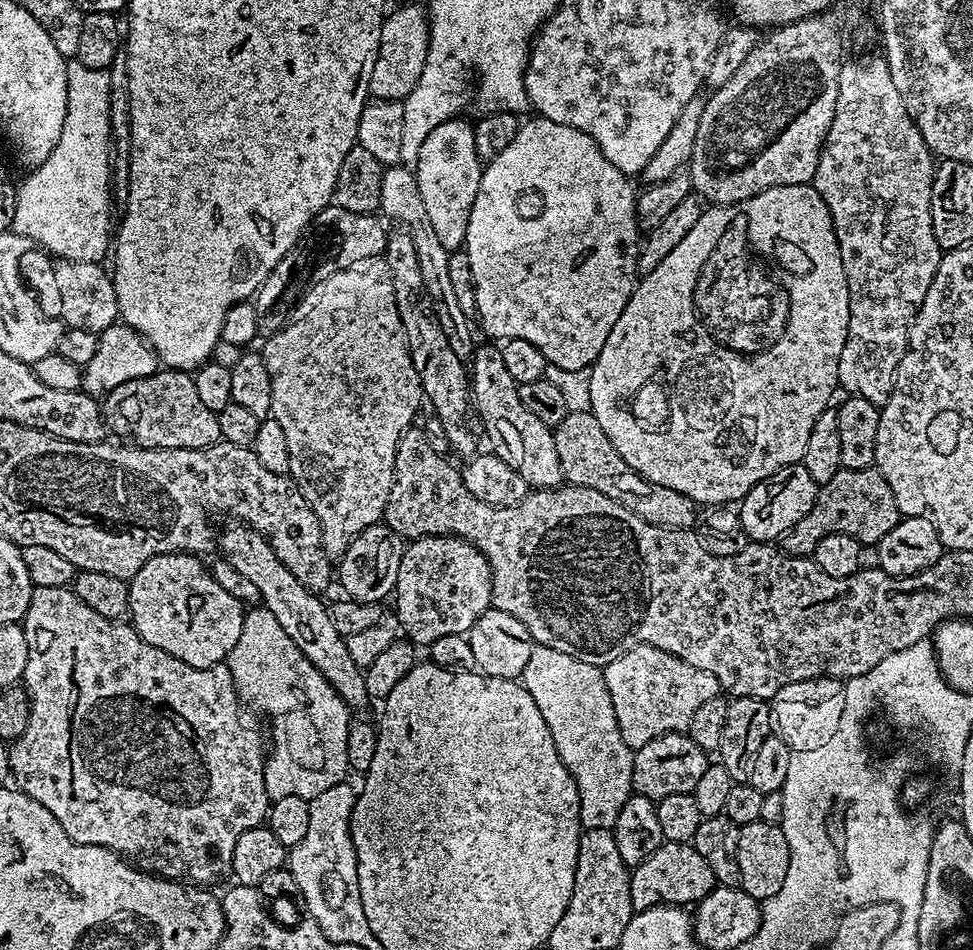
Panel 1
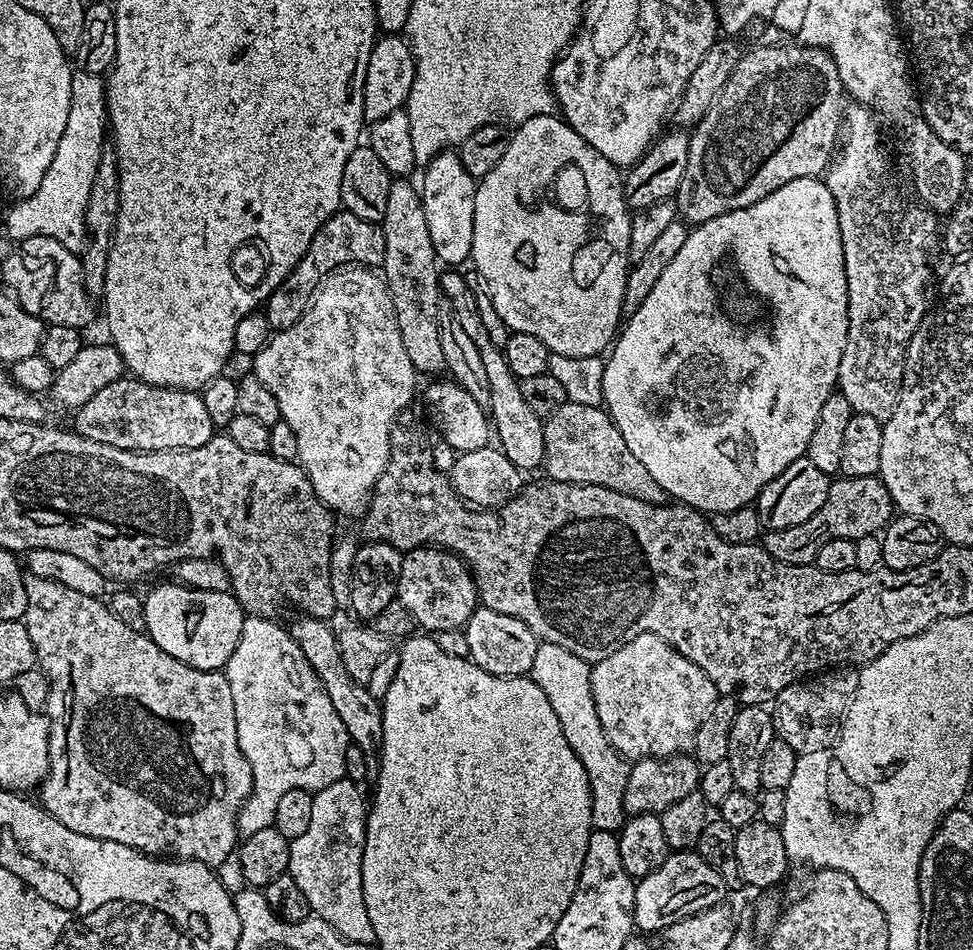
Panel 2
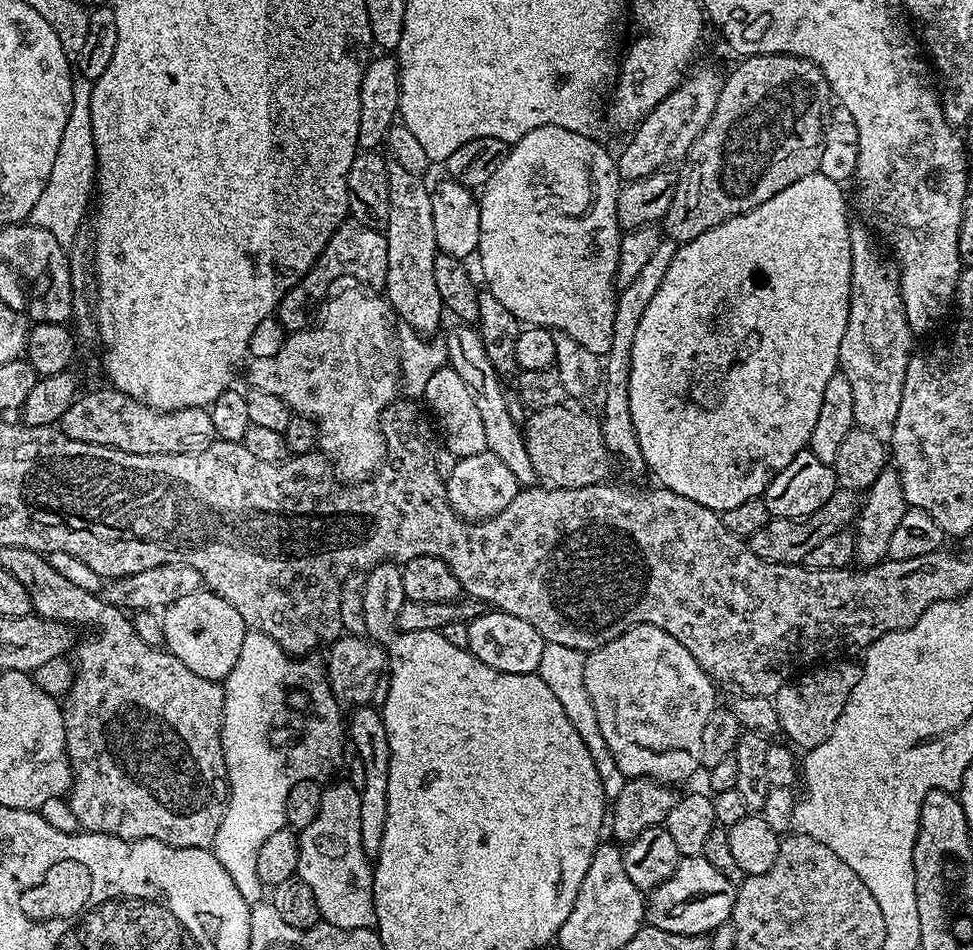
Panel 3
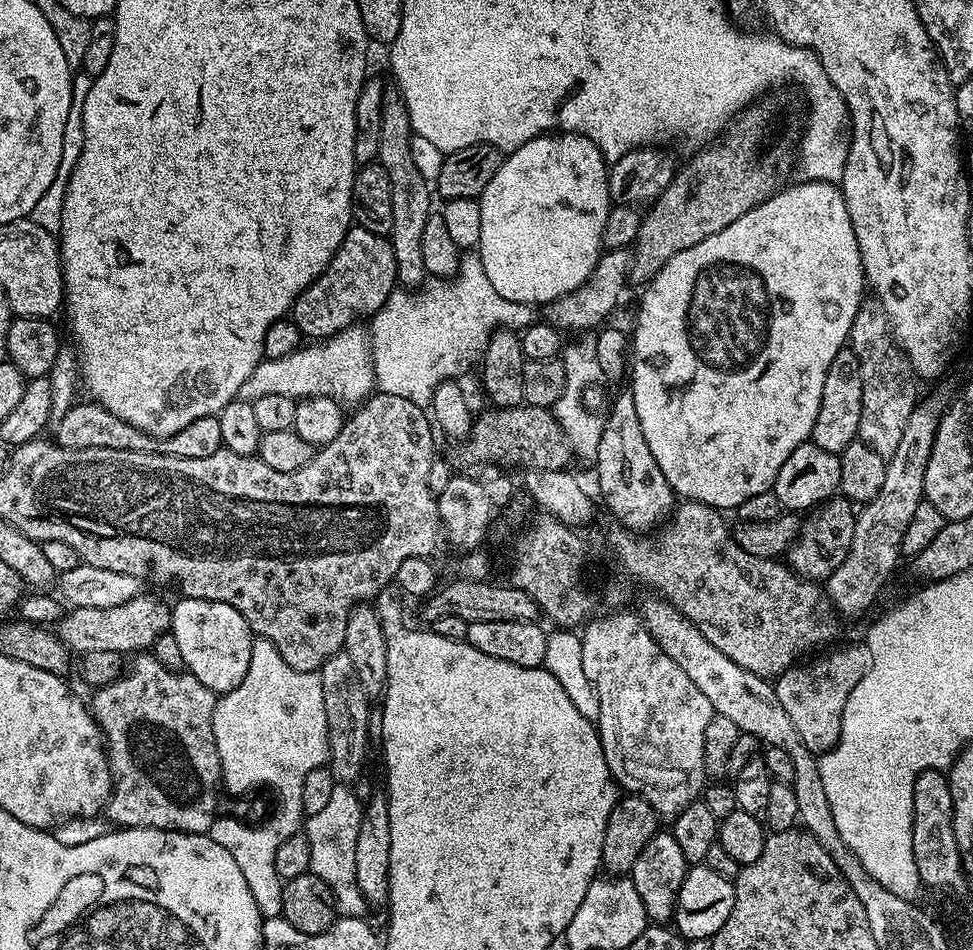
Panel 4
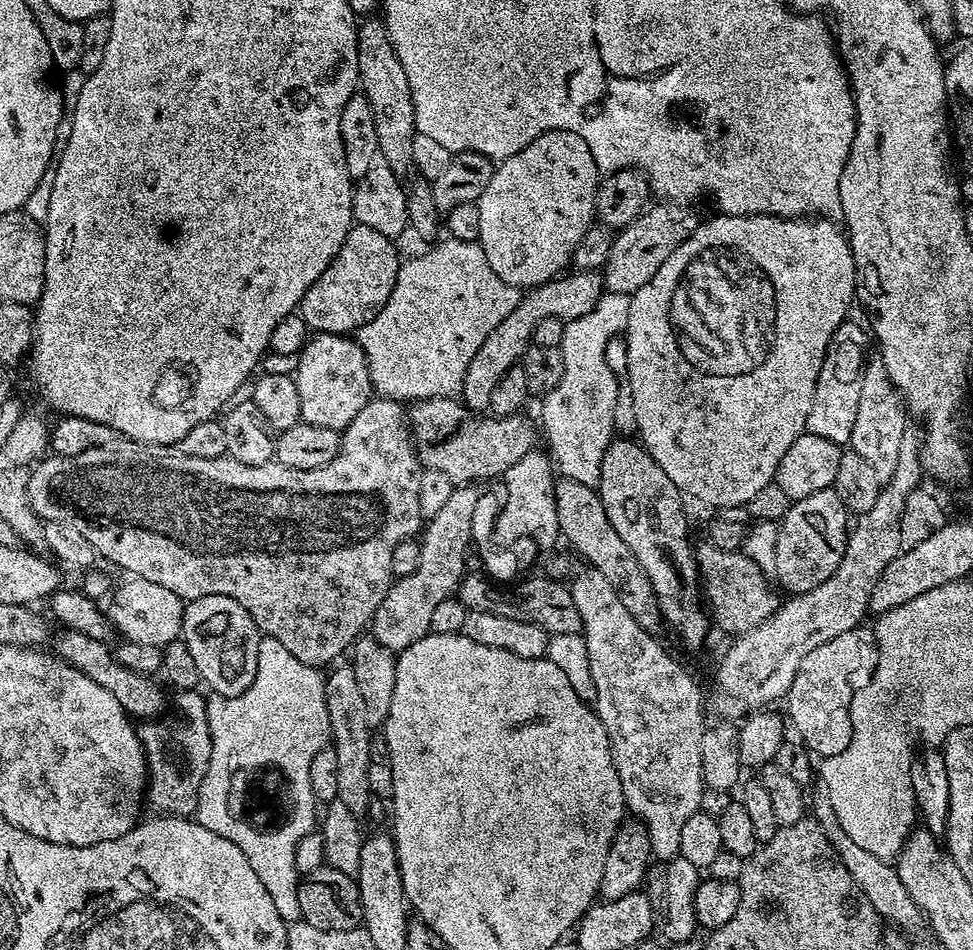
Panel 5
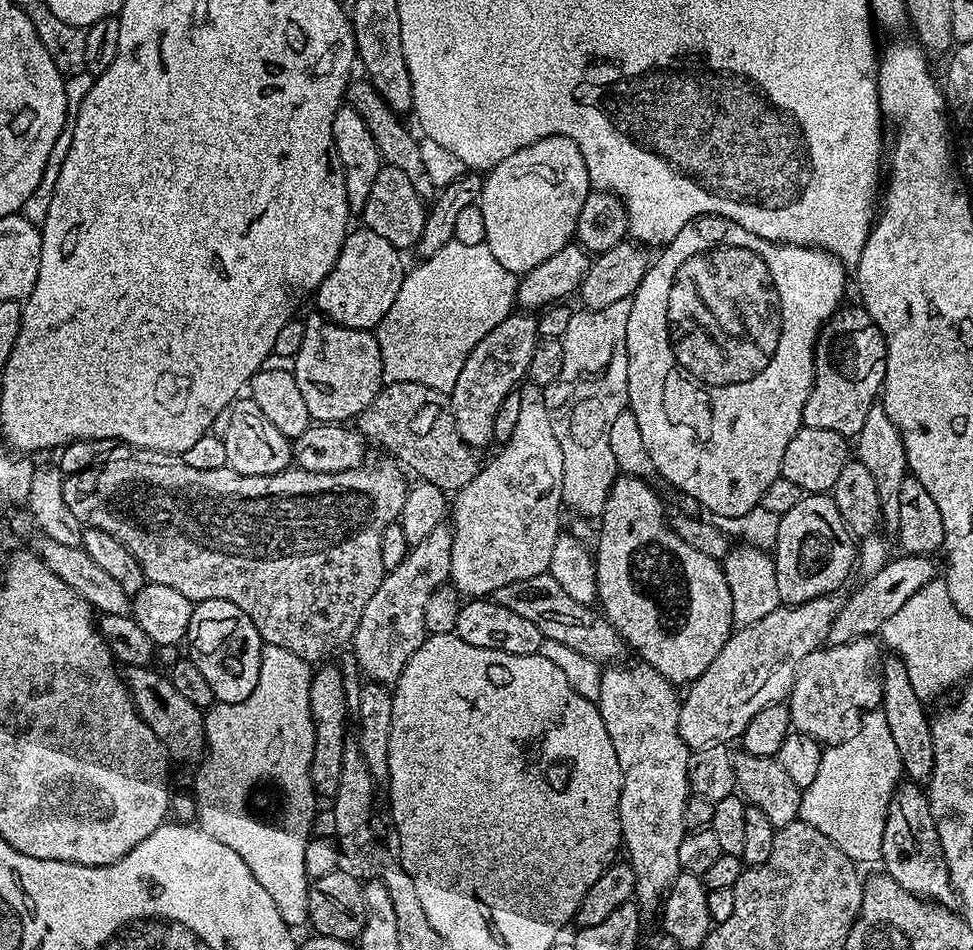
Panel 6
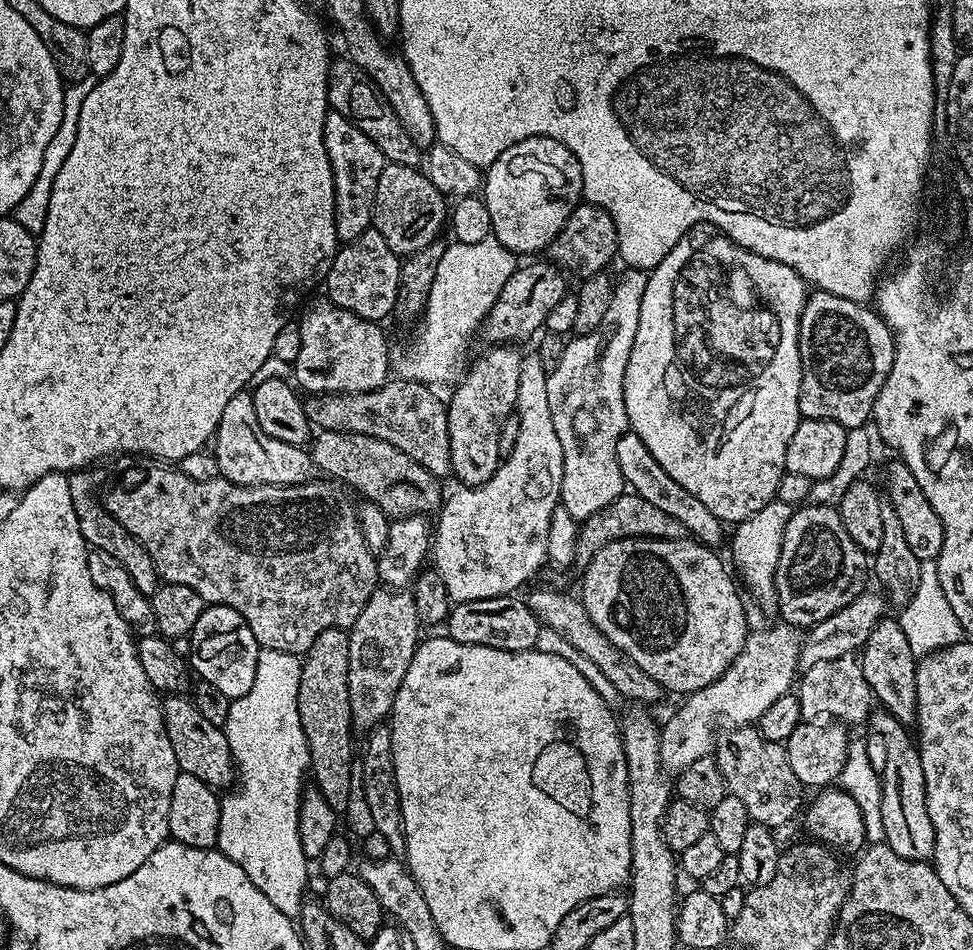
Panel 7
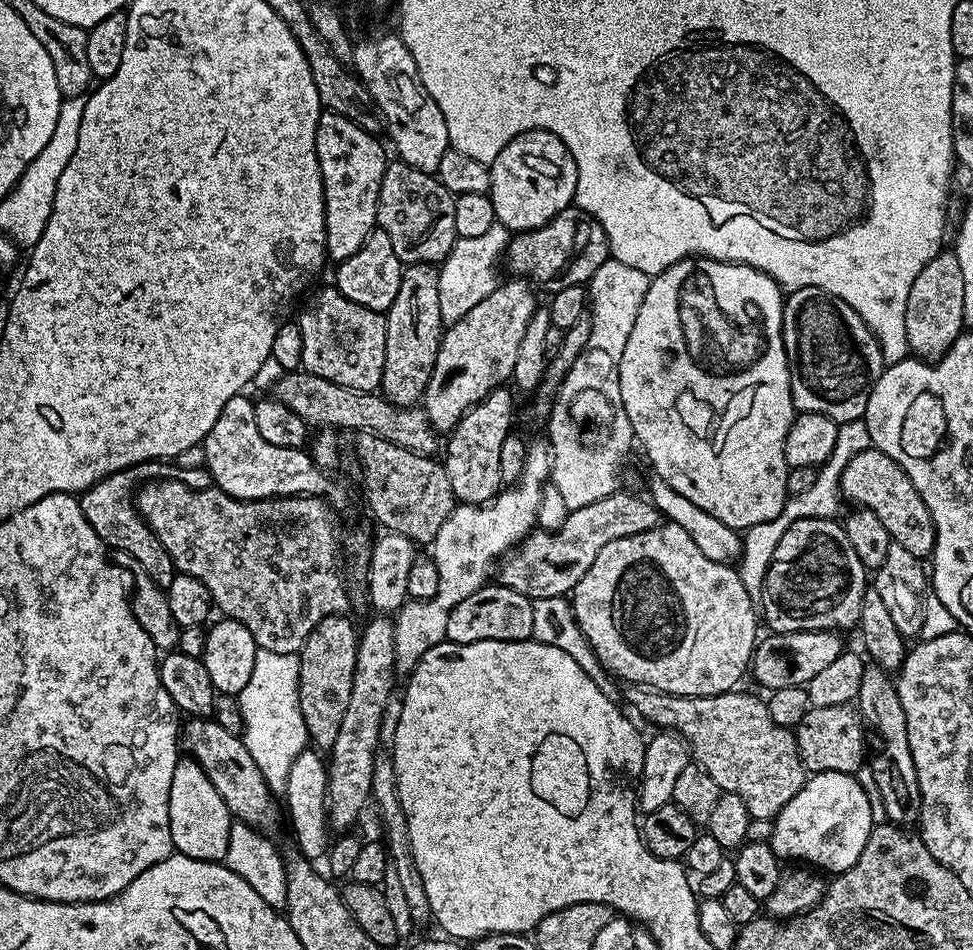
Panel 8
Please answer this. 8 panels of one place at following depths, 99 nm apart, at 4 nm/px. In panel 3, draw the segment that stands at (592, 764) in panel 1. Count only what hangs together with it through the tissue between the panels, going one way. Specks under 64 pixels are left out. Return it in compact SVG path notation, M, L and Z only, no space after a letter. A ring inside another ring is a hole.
M545 643L538 675L542 678L542 682L546 682L546 686L550 686L550 691L558 697L562 710L566 710L566 718L570 718L570 723L574 725L574 730L578 730L582 742L586 742L586 750L590 750L590 758L594 758L594 770L598 770L598 778L602 778L602 790L605 797L613 801L618 798L618 794L622 794L626 777L622 774L622 770L618 770L618 762L614 762L606 746L606 738L602 738L594 702L590 702L590 694L586 694L584 657L585 653L574 650L570 646Z

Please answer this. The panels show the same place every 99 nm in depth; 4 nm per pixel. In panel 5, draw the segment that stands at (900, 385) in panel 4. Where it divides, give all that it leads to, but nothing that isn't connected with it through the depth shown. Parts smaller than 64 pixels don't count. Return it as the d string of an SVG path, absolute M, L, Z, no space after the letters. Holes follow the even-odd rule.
M872 358L864 365L862 395L858 401L858 419L854 422L854 434L850 445L851 451L862 454L866 462L878 474L881 485L894 478L898 467L898 450L902 447L902 438L909 431L910 413L904 407L904 399L890 380L890 374L883 360Z

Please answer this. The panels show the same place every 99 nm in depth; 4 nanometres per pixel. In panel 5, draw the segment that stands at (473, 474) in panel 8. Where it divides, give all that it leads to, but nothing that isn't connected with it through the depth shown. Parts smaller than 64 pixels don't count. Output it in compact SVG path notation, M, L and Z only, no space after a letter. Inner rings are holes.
M579 270L569 271L554 280L539 284L537 288L527 289L521 295L518 306L486 336L486 340L472 358L470 366L467 366L465 378L459 390L464 407L473 414L480 414L488 409L490 394L494 394L498 382L502 382L507 372L523 361L524 352L532 343L534 326L538 326L538 322L544 321L545 318L558 318L565 322L582 318L584 314L590 314L598 306L600 297L605 291L604 278L599 271Z

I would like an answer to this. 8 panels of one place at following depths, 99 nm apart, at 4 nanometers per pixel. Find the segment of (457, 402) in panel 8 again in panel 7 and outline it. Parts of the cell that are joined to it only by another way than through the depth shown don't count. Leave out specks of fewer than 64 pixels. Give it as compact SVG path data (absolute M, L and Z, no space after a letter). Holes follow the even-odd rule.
M544 258L533 260L536 260L533 264L521 263L517 267L483 320L482 336L484 334L493 345L511 345L513 342L520 342L516 340L528 340L532 335L535 337L544 328L546 314L550 314L554 305L569 295L570 288L564 281L565 273L561 269Z

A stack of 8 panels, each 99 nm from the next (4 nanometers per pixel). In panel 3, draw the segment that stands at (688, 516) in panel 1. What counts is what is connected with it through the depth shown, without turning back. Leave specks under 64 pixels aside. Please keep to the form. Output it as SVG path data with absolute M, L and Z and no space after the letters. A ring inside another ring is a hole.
M562 403L529 415L528 432L526 431L528 461L534 466L537 477L553 488L581 488L603 484L609 479L610 453L602 438L600 421L595 415L583 416L568 407L567 403Z

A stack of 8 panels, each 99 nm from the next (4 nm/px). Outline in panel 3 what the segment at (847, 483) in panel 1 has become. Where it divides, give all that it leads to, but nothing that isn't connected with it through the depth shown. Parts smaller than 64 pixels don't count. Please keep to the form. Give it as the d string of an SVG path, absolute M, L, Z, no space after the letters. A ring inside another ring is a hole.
M837 487L836 493L831 496L814 514L804 516L801 520L791 520L777 516L768 521L758 534L750 537L750 547L752 553L765 562L775 564L804 564L806 554L814 550L814 546L819 546L830 534L836 534L853 527L854 521L860 515L862 503L861 493L851 492L845 488Z

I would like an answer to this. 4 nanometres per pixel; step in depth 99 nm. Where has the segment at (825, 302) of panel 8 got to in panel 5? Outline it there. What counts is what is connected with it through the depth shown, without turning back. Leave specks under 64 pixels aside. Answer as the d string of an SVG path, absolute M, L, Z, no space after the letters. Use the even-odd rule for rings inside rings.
M852 323L841 324L840 329L832 336L830 346L826 350L826 358L822 362L822 370L818 374L812 409L806 418L807 432L841 446L851 445L852 442L854 422L858 419L858 401L862 395L864 365L870 356L869 333L866 328L864 333L862 325Z

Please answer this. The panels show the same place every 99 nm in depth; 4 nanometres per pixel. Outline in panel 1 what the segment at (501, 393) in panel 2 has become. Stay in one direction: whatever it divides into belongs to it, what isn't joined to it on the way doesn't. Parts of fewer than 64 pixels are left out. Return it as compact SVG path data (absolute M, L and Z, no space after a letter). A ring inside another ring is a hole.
M492 342L477 343L470 357L471 403L480 415L480 424L488 435L487 447L502 458L528 484L529 489L558 488L565 483L554 446L554 431L541 422L518 398L518 384L506 371L499 347Z

